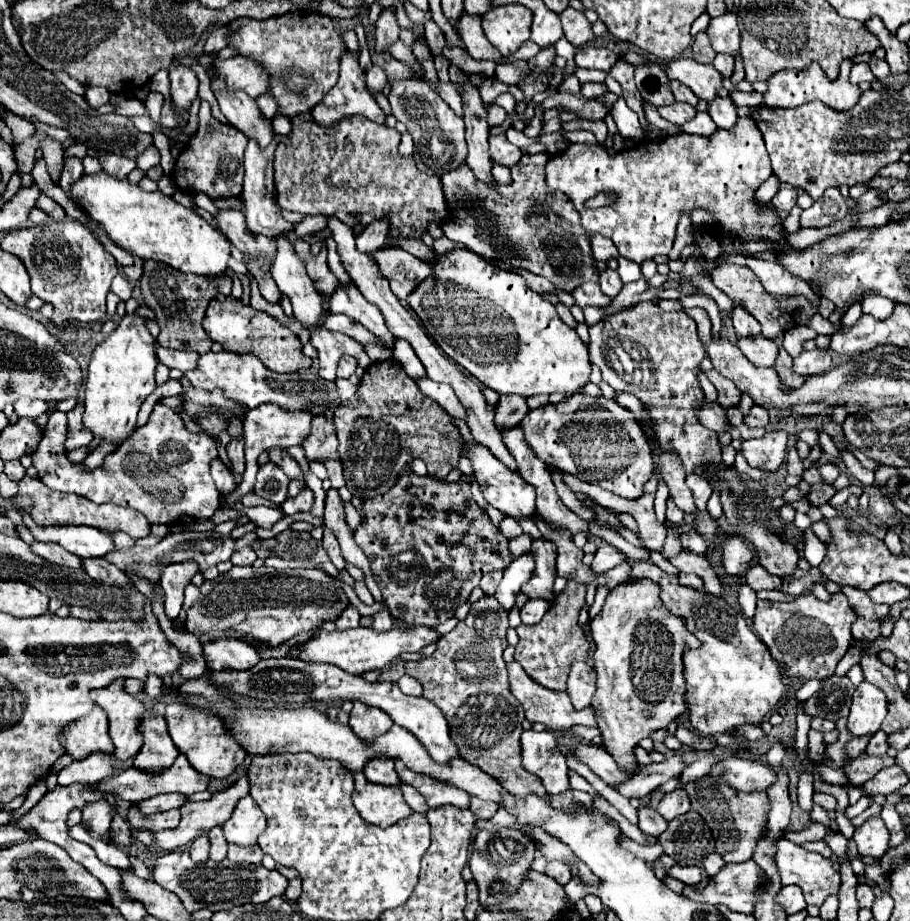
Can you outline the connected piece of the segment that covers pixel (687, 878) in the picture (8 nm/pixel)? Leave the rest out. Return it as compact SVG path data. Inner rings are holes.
M673 865L671 869L667 869L667 875L669 875L669 877L675 877L675 879L687 883L687 885L699 883L699 881L703 879L699 867L679 867L679 865Z

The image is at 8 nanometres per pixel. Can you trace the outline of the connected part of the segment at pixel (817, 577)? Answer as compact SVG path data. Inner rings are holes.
M811 567L809 571L797 569L789 581L783 581L783 587L780 591L785 594L799 596L803 592L813 589L815 583L825 585L825 577L821 575L819 567Z

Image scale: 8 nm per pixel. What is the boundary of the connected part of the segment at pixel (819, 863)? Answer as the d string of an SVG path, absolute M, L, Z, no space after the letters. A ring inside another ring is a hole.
M779 839L775 847L777 847L775 865L777 865L779 877L781 877L781 885L799 885L803 891L803 897L809 905L821 905L827 895L833 895L839 891L841 879L829 859L825 859L819 853L809 853L803 847L799 847L791 841L785 841L785 839Z

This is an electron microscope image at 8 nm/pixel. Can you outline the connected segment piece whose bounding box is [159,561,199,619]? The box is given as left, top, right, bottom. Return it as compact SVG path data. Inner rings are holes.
M195 561L173 563L163 569L159 583L165 591L165 613L169 619L177 619L181 605L183 605L183 589L187 587L187 583L191 583L191 579L197 571L199 569L197 569Z

